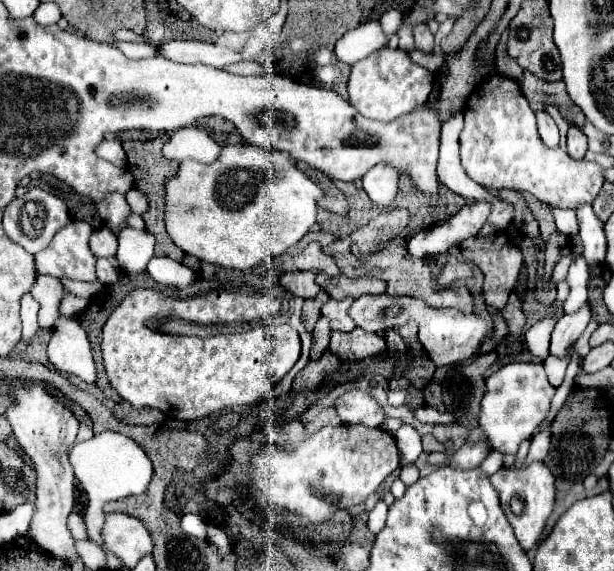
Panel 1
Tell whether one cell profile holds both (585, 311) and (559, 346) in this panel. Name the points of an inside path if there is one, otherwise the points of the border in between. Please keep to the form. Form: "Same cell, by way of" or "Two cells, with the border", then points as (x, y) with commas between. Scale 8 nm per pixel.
Same cell, by way of (570, 329)

